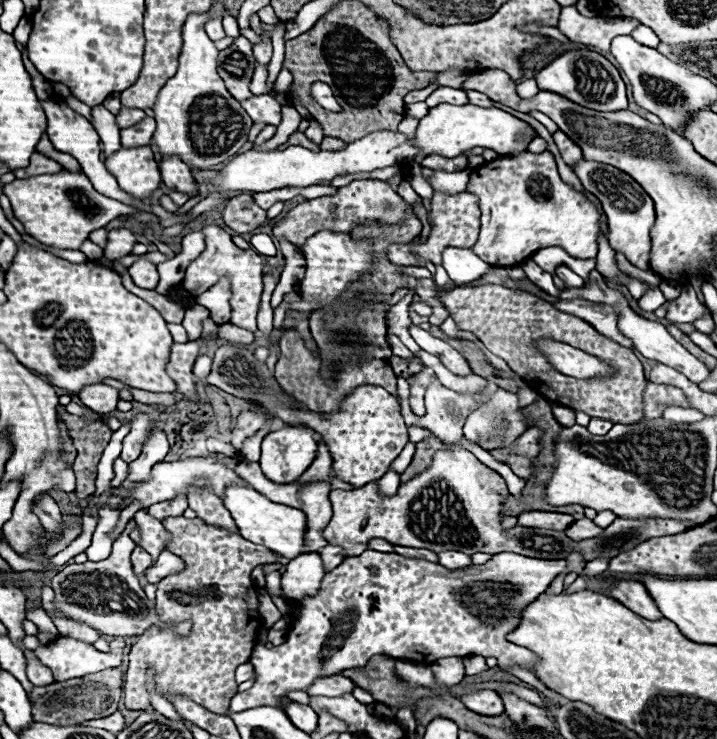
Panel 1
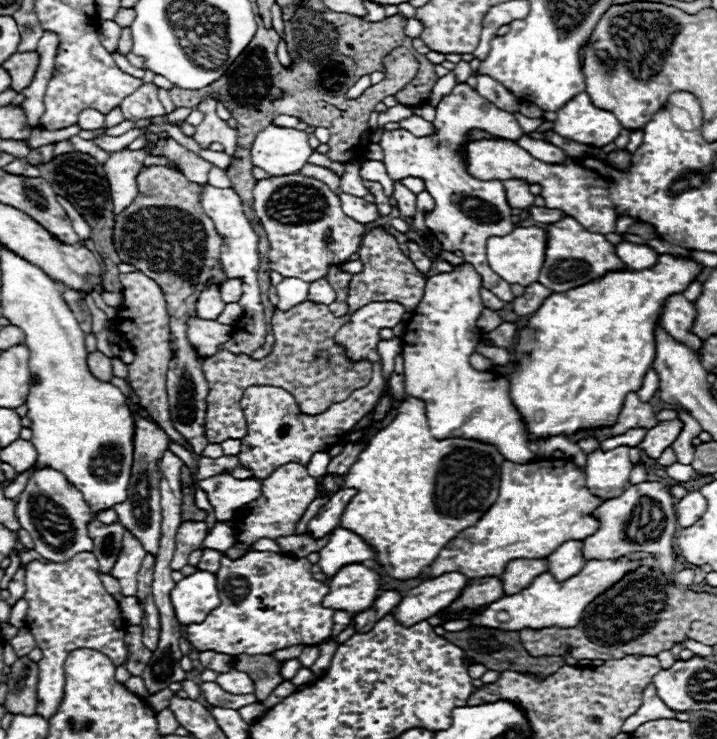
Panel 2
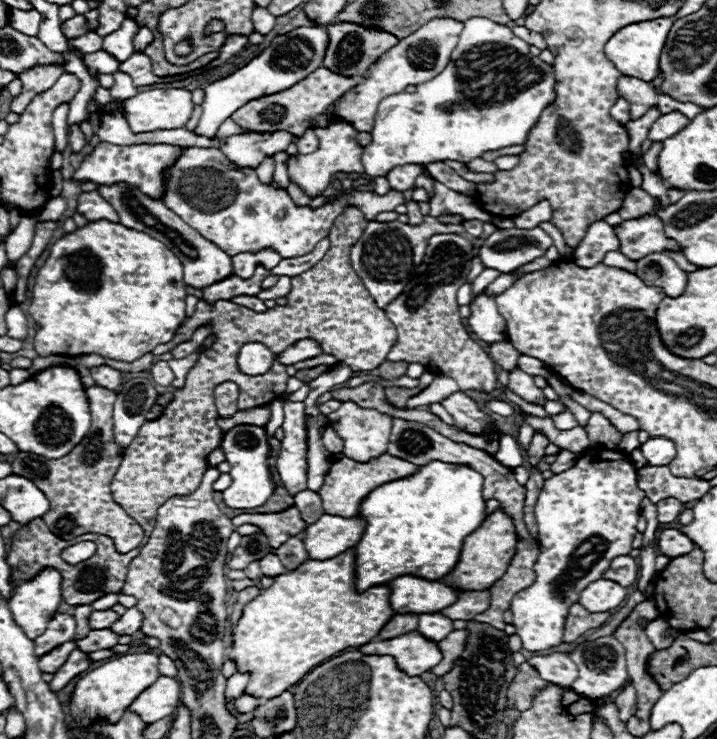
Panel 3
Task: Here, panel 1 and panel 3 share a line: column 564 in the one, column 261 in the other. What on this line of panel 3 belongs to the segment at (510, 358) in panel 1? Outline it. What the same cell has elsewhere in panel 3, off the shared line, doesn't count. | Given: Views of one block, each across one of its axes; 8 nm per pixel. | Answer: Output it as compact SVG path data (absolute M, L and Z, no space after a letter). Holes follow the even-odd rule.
M346 208L330 228L332 248L326 252L324 260L320 260L316 268L292 278L292 290L286 306L274 306L268 312L256 314L230 300L220 300L214 306L200 300L194 314L188 316L176 330L174 340L154 350L154 354L170 352L174 346L190 340L196 328L202 324L212 324L212 334L216 336L214 346L200 354L200 360L187 374L184 388L174 392L174 400L168 404L164 414L152 422L144 422L144 428L140 428L136 440L132 440L120 470L112 480L114 500L128 512L128 516L140 522L146 534L144 540L154 530L160 504L172 496L192 494L202 482L206 470L204 458L220 442L220 428L212 422L214 386L222 380L236 382L240 386L240 410L266 406L284 394L289 375L282 364L276 362L270 372L258 376L240 372L238 352L244 344L262 342L274 354L280 354L290 344L312 338L320 344L324 354L332 354L354 372L374 370L386 360L396 342L396 328L386 312L378 308L350 262L350 250L360 240L366 226L368 220L358 208Z

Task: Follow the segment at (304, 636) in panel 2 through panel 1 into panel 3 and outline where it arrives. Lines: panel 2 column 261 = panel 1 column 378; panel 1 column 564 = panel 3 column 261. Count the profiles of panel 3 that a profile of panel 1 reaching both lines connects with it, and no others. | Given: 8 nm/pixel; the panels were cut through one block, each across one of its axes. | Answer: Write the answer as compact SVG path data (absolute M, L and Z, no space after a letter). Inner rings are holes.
M268 554L260 560L260 568L264 572L264 576L278 576L278 574L284 574L286 568L282 566L280 558L276 554Z

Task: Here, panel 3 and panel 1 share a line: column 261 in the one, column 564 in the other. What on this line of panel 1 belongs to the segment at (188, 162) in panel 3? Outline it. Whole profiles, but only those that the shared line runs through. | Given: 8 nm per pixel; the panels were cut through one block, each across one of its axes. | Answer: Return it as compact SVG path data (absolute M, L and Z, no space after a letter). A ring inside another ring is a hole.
M522 152L520 156L498 156L492 162L484 162L480 168L474 168L470 172L470 180L466 186L466 192L472 192L478 196L480 212L482 212L482 226L480 236L476 244L472 246L472 252L482 258L484 262L492 266L514 266L524 262L524 258L532 256L540 248L560 246L574 258L596 258L598 254L598 236L602 234L600 228L600 212L594 206L592 200L588 200L586 192L574 190L570 184L566 184L556 168L556 160L552 152Z

